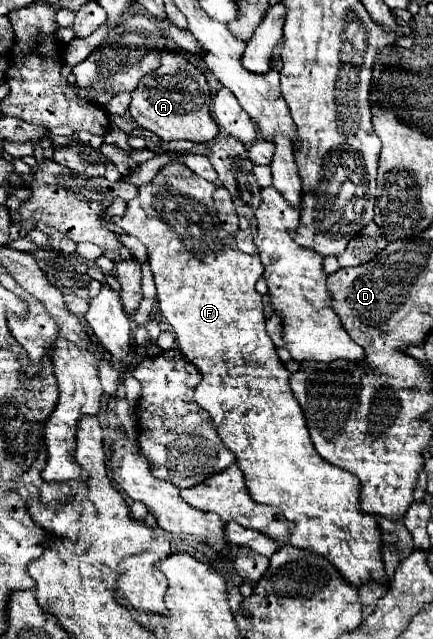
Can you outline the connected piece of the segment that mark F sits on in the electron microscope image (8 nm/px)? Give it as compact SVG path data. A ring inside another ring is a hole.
M155 174L153 182L151 184L145 184L145 186L139 186L139 194L127 202L127 210L123 216L113 216L111 222L117 224L119 228L123 228L127 234L139 238L145 246L147 246L147 254L149 254L149 264L151 264L151 270L153 270L153 278L155 278L155 286L157 286L157 300L159 300L159 310L165 318L165 322L171 326L171 330L175 332L177 336L177 344L179 344L179 350L181 354L193 362L201 374L203 374L203 380L201 384L195 388L195 402L207 410L213 418L213 424L219 432L219 438L225 442L225 446L237 456L237 464L245 476L245 484L251 492L251 498L259 504L269 504L269 506L277 506L285 512L287 520L289 520L289 544L291 546L297 546L297 548L305 548L305 550L311 550L315 554L321 554L325 556L339 572L341 576L353 584L353 586L361 586L369 580L375 580L375 582L383 582L385 578L385 568L383 568L383 560L381 560L381 532L379 532L379 526L377 526L377 520L369 514L363 514L359 510L359 480L357 476L349 474L349 472L343 472L341 468L337 466L331 466L329 462L325 462L313 448L313 442L309 438L309 430L307 430L307 424L305 424L305 418L303 418L303 410L301 406L297 404L293 392L291 392L291 386L289 386L289 378L291 378L291 372L283 366L283 362L279 360L277 352L275 352L275 346L271 342L271 338L267 336L265 332L265 312L263 312L263 300L261 296L255 292L255 282L261 278L263 274L263 264L259 260L257 254L245 254L245 252L239 252L237 244L235 244L235 238L229 236L229 232L225 232L221 228L221 222L217 220L217 212L213 208L213 192L221 186L219 180L215 182L209 182L201 176L191 176L191 178L185 178L185 176L165 176L165 174Z

